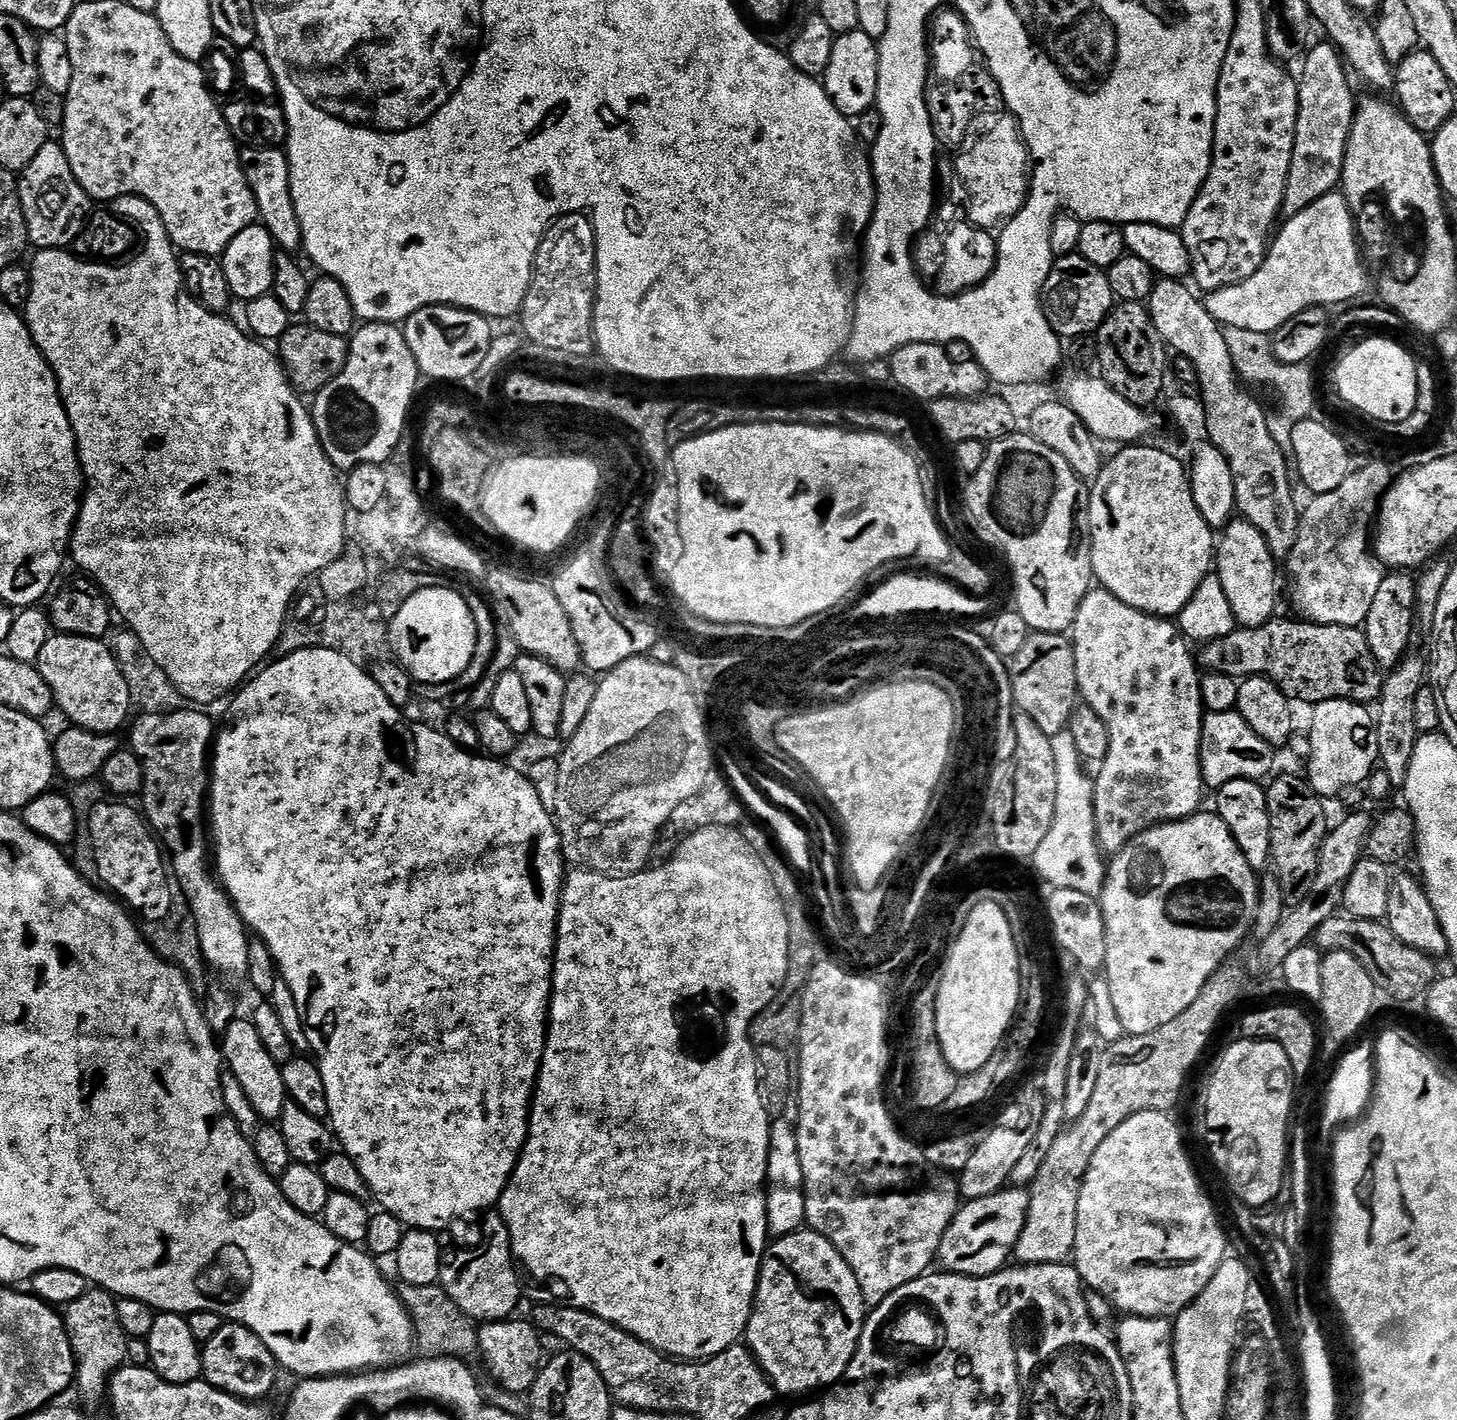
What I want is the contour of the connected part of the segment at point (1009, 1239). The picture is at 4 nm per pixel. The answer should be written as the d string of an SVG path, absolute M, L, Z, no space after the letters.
M1005 1186L986 1198L961 1203L956 1217L942 1234L938 1264L956 1276L989 1276L1013 1259L1016 1243L1026 1226L1031 1191L1024 1186Z

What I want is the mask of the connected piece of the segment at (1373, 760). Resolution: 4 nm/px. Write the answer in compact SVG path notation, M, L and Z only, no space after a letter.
M1327 700L1315 705L1312 712L1312 729L1308 732L1308 748L1312 753L1308 756L1308 785L1322 798L1336 796L1347 788L1356 788L1365 783L1378 768L1380 755L1378 754L1378 730L1375 715L1365 705L1356 704L1352 700Z

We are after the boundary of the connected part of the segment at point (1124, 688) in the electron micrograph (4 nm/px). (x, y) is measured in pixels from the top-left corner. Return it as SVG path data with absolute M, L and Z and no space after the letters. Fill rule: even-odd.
M1093 590L1086 594L1082 606L1078 606L1078 614L1074 618L1070 629L1070 639L1074 650L1074 662L1076 663L1076 687L1083 703L1089 704L1102 718L1102 722L1108 731L1108 753L1103 764L1099 765L1095 773L1094 783L1094 814L1096 815L1096 837L1101 849L1105 853L1115 854L1121 852L1127 844L1138 834L1142 834L1148 828L1156 824L1167 824L1169 820L1184 820L1188 816L1194 816L1201 811L1206 793L1206 785L1202 778L1202 766L1200 765L1200 743L1202 742L1202 722L1206 711L1202 702L1202 690L1200 689L1201 669L1198 667L1197 657L1191 652L1189 641L1183 632L1171 619L1162 616L1148 616L1142 610L1134 610L1134 606L1126 606L1126 602L1120 602L1114 598L1114 594L1103 590Z

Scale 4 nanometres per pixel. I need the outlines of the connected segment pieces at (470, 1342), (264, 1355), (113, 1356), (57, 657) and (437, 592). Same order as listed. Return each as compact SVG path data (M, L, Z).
M439 1283L430 1286L410 1286L404 1284L398 1295L412 1319L414 1340L424 1356L457 1356L467 1361L468 1356L476 1356L480 1350L478 1328L471 1318L465 1314L446 1294Z
M224 1323L218 1334L214 1334L214 1338L210 1338L202 1345L200 1357L202 1379L210 1386L231 1396L237 1396L240 1400L267 1401L267 1396L271 1394L272 1387L276 1384L278 1365L274 1354L270 1354L266 1342L262 1342L262 1338L254 1334L254 1330L241 1324Z
M90 1290L78 1298L64 1312L67 1334L71 1340L72 1353L77 1362L75 1387L80 1387L84 1400L96 1404L107 1397L110 1381L116 1371L125 1367L128 1358L129 1337L119 1321L117 1299L103 1290Z
M53 634L46 642L42 654L38 654L35 665L50 686L55 707L58 712L60 708L69 725L97 734L116 734L124 723L129 723L128 711L133 711L134 705L130 698L130 686L126 686L126 678L122 678L122 670L116 661L116 653L104 643L103 639L90 636Z
M455 587L428 588L418 590L412 598L408 598L402 610L387 625L391 641L391 651L395 659L407 668L417 685L430 684L437 686L459 678L474 658L476 644L476 628L474 614L468 605L465 593L456 592Z

